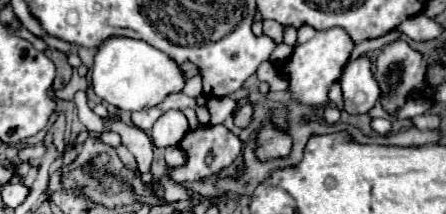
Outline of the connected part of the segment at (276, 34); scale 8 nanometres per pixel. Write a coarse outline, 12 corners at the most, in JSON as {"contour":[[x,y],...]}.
{"contour":[[264,20],[264,34],[274,44],[284,42],[284,26]]}

